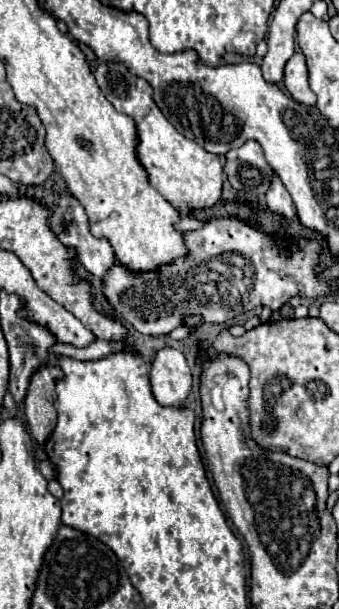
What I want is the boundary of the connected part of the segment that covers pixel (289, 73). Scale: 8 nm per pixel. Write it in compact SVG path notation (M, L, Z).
M296 49L296 53L290 57L290 61L286 63L284 69L284 85L290 91L290 95L306 105L306 107L314 107L316 105L316 95L312 93L310 85L308 85L308 71L306 71L306 61L300 49Z

